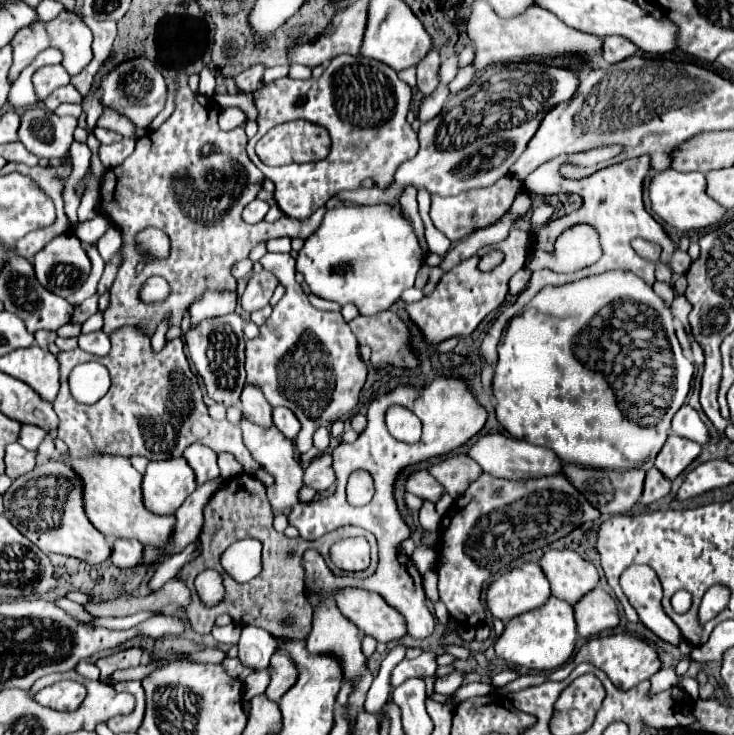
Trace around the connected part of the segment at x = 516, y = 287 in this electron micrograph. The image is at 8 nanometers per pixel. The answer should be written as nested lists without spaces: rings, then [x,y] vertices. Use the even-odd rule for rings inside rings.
[[[528,268],[518,271],[508,283],[508,292],[511,295],[519,295],[528,284],[531,274],[532,272]]]

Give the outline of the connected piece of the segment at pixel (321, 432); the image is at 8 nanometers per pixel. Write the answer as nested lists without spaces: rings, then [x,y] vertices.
[[[320,427],[316,433],[314,433],[314,447],[324,451],[328,447],[328,441],[330,441],[330,431],[326,427]]]

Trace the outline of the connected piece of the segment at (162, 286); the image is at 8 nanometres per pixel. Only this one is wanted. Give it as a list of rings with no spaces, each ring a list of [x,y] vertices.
[[[152,277],[142,287],[142,299],[144,301],[162,301],[166,295],[168,295],[168,285],[162,277]]]

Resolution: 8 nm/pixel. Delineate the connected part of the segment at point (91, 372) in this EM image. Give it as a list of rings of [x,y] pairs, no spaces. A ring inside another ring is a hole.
[[[78,365],[72,369],[68,377],[68,385],[70,385],[72,397],[78,403],[92,405],[106,395],[110,387],[110,377],[102,365]]]

